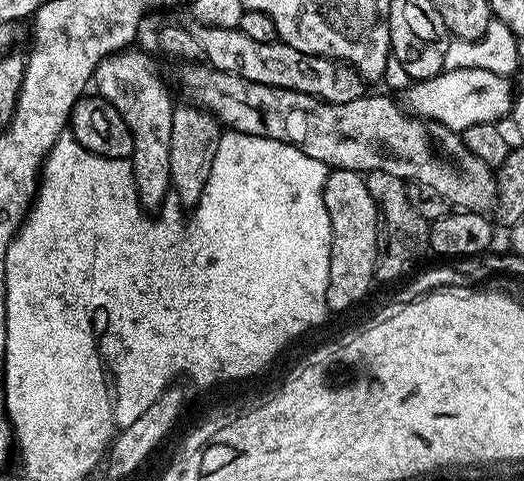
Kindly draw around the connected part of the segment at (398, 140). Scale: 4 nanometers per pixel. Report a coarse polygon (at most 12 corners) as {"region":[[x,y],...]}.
{"region":[[208,64],[187,99],[331,169],[379,170],[486,214],[459,131],[382,94],[332,104]]}

